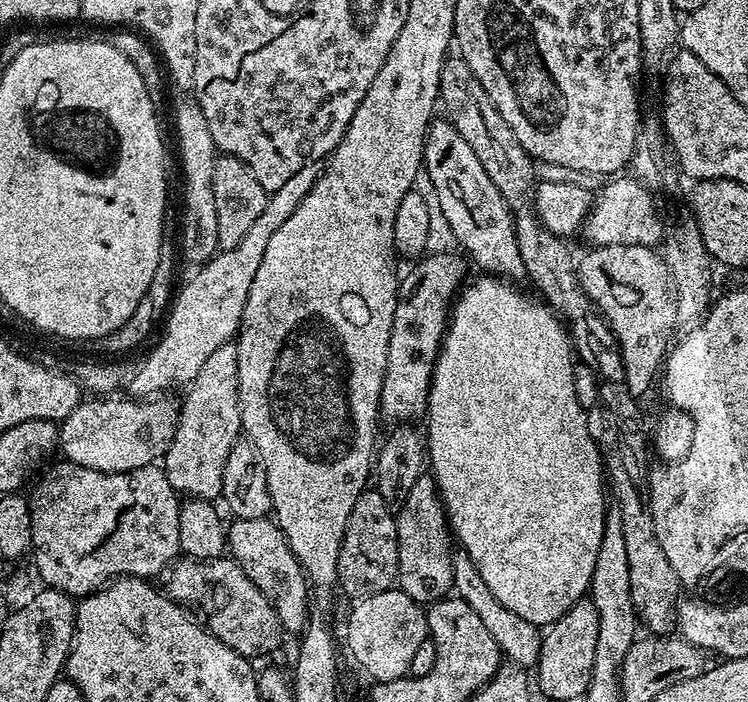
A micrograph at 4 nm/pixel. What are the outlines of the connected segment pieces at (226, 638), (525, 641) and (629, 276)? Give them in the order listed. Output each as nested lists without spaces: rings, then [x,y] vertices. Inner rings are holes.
[[[180,558],[171,565],[167,576],[168,599],[191,610],[195,619],[226,646],[230,646],[230,650],[249,658],[257,658],[260,654],[276,649],[284,638],[283,628],[272,604],[254,586],[254,582],[246,578],[235,560],[221,558],[215,562],[201,562]]]
[[[463,550],[457,551],[453,555],[452,564],[451,587],[453,589],[456,588],[455,595],[464,600],[466,606],[470,606],[470,610],[474,610],[474,614],[478,614],[478,619],[482,622],[482,626],[486,626],[486,631],[489,632],[490,638],[494,638],[494,642],[498,642],[501,653],[511,663],[525,670],[535,669],[540,657],[541,629],[537,625],[518,618],[518,614],[506,610],[502,606],[502,602],[498,602],[498,598],[494,598],[494,594],[490,594],[490,586],[486,586],[486,582],[482,582],[474,562],[468,557],[467,552]]]
[[[602,246],[588,251],[592,252],[578,260],[580,286],[616,335],[624,358],[627,391],[644,396],[655,380],[657,383],[673,339],[672,327],[678,324],[676,293],[670,283],[668,267],[656,248]]]

